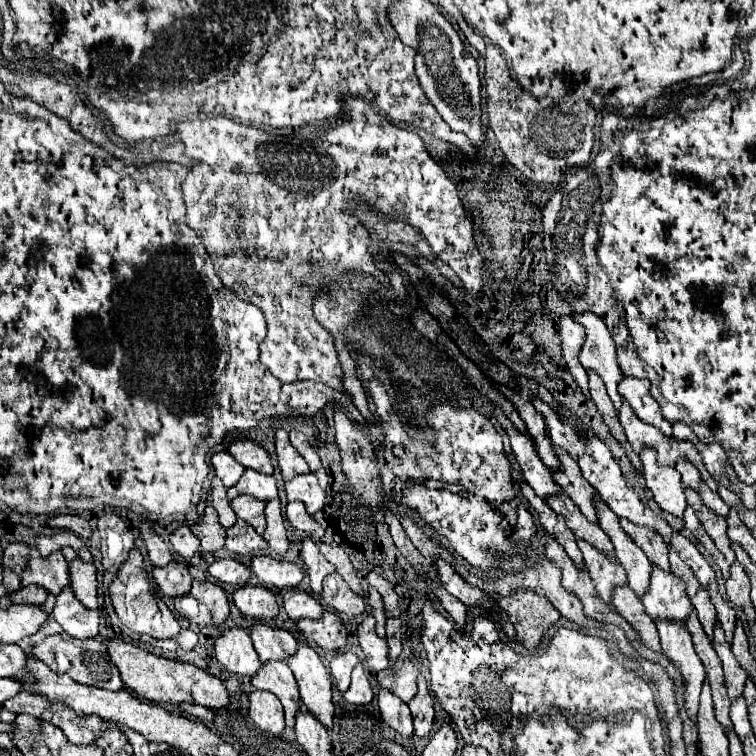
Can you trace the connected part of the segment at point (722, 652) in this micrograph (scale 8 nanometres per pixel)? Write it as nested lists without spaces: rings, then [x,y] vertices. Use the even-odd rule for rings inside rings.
[[[716,623],[716,627],[714,627],[714,649],[716,649],[718,657],[722,659],[728,695],[730,695],[730,699],[732,699],[732,697],[738,697],[738,695],[744,691],[746,669],[734,659],[730,645],[726,645],[726,639],[724,639],[724,635],[722,635],[720,623]]]

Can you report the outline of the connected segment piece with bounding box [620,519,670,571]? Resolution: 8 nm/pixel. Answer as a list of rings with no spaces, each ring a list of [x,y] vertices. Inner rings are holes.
[[[620,519],[620,525],[632,537],[632,541],[648,555],[648,559],[652,563],[656,563],[658,567],[662,567],[666,571],[670,569],[666,541],[656,531],[652,531],[648,527],[642,527],[642,525],[636,525],[636,523],[630,523],[628,519]]]

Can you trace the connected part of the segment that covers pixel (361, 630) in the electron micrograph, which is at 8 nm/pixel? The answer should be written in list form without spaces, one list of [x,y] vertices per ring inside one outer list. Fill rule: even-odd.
[[[368,615],[360,625],[358,625],[358,639],[360,647],[366,655],[366,663],[370,671],[382,671],[388,667],[388,641],[386,637],[380,637],[374,629],[376,619]]]

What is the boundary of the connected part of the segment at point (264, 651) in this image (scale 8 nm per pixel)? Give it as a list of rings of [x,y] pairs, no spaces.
[[[256,621],[252,627],[248,627],[248,635],[252,637],[254,649],[262,663],[272,659],[284,661],[286,655],[296,651],[296,639],[282,627],[272,627],[268,623]]]

